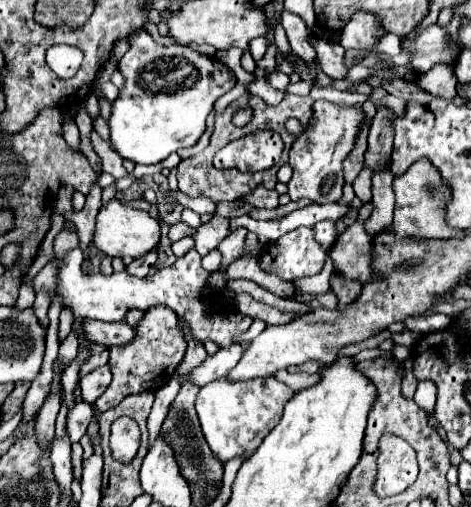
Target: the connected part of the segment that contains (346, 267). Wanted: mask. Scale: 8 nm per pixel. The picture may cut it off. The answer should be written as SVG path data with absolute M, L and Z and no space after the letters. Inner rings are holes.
M369 201L359 209L355 223L351 223L331 247L335 269L349 279L359 279L361 283L365 283L371 277L369 251L371 251L373 237L365 235L367 233L365 221L369 219L371 211L373 211L373 203Z

